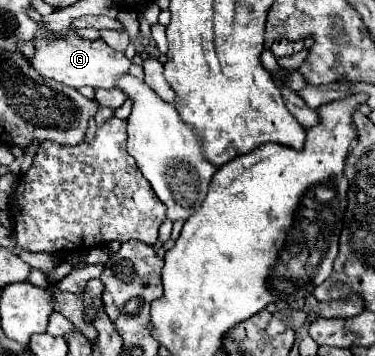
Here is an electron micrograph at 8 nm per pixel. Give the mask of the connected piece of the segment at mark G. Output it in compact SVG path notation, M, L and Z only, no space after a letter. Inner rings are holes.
M63 29L63 31L53 31L47 35L47 39L39 39L35 43L35 55L33 59L29 59L29 63L33 65L33 69L43 75L43 77L49 77L49 79L55 79L63 85L69 85L69 87L83 87L83 85L89 85L93 89L111 89L111 87L117 87L117 77L125 75L129 71L129 59L111 49L101 37L91 41L91 39L83 39L77 35L75 29Z

